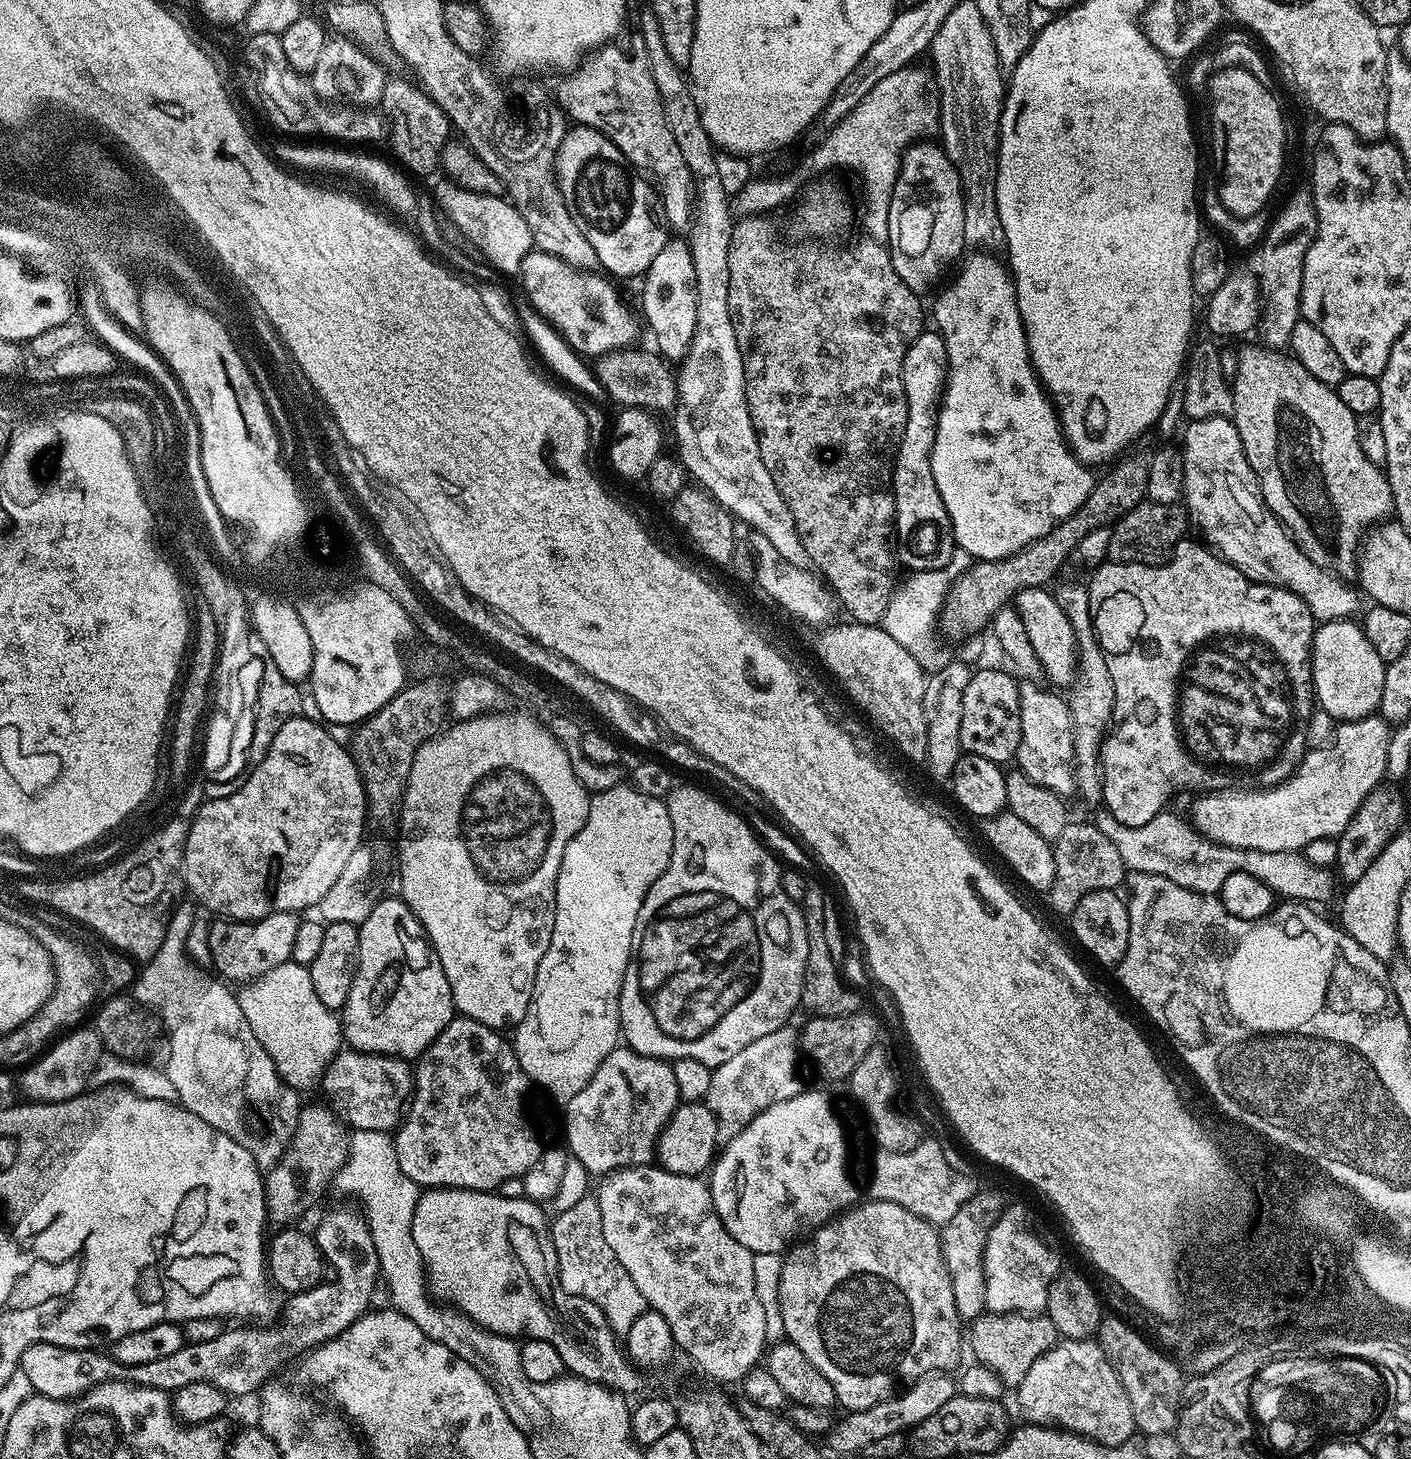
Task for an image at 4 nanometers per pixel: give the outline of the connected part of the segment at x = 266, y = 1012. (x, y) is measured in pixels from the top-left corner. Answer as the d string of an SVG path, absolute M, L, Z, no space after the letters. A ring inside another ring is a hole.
M291 959L282 966L274 966L266 974L262 974L257 980L247 981L244 988L238 992L242 1013L254 1035L270 1054L274 1066L281 1080L289 1089L304 1092L321 1083L324 1072L327 1071L336 1053L342 1048L342 1020L333 1009L322 1006L318 993L314 990L314 982L310 982L310 974L303 964L295 964Z

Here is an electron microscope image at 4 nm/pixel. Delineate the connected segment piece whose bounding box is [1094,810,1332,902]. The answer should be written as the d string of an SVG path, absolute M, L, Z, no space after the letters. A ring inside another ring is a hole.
M1172 810L1158 813L1146 826L1122 826L1118 818L1101 814L1094 820L1097 828L1114 842L1118 854L1122 854L1125 869L1134 872L1162 874L1178 886L1186 886L1195 892L1219 893L1222 882L1235 872L1245 872L1258 882L1266 882L1273 894L1292 902L1316 902L1332 896L1332 876L1327 867L1314 865L1300 852L1263 852L1245 848L1225 848L1204 839L1187 819L1175 816Z

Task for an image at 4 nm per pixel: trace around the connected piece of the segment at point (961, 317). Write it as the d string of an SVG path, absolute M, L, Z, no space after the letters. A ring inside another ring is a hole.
M974 254L970 260L963 261L964 269L956 276L956 281L941 294L936 300L936 324L944 338L944 344L948 348L946 361L946 383L940 401L940 410L936 414L936 437L934 438L934 450L932 451L932 469L934 470L934 482L938 482L938 494L942 494L942 502L946 506L946 514L950 514L952 533L956 539L956 547L969 552L977 561L1004 560L1007 556L1013 556L1021 552L1026 546L1030 546L1036 540L1040 540L1058 522L1070 518L1082 502L1092 493L1094 483L1093 469L1083 464L1077 456L1073 456L1068 441L1064 438L1064 430L1060 427L1060 417L1056 415L1056 409L1040 378L1032 368L1032 361L1028 358L1028 339L1022 326L1022 318L1016 301L1016 283L1012 281L1011 271L1003 263L991 260L991 255Z

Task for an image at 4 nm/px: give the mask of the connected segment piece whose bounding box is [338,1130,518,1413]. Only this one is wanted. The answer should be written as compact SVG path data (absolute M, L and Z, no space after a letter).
M378 1130L353 1131L350 1136L348 1160L340 1168L339 1184L344 1192L360 1192L360 1198L364 1202L362 1212L374 1238L374 1246L378 1250L380 1275L383 1283L388 1283L391 1307L410 1318L410 1322L414 1322L414 1326L418 1326L418 1330L422 1330L426 1338L442 1342L451 1352L458 1354L458 1358L477 1368L493 1386L499 1386L504 1409L515 1413L518 1356L513 1349L512 1352L508 1349L509 1337L488 1331L458 1310L446 1312L432 1305L433 1299L426 1283L425 1267L421 1263L418 1247L415 1246L411 1234L415 1204L422 1192L414 1181L402 1174L393 1137Z

